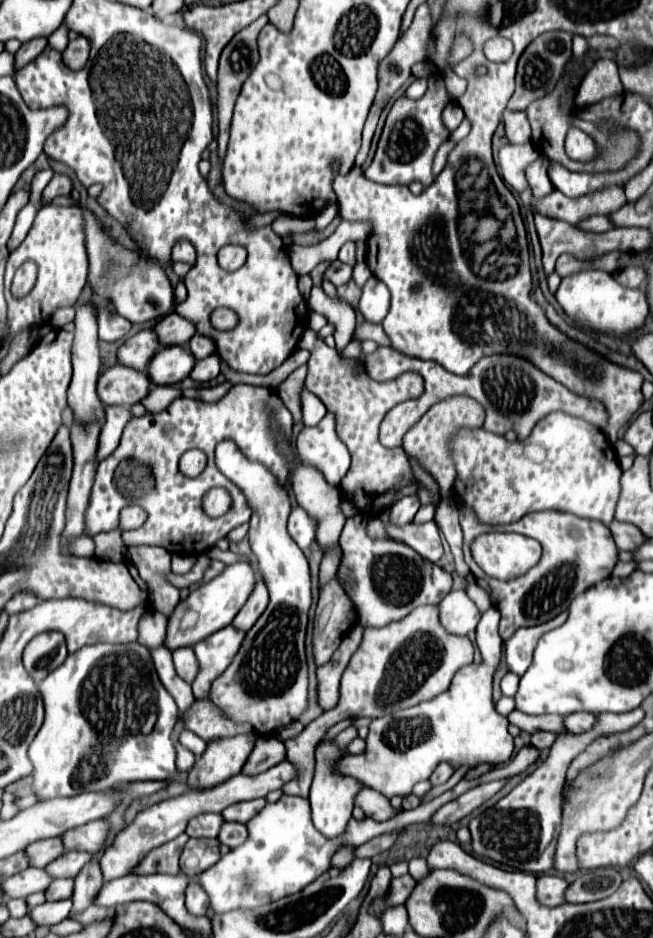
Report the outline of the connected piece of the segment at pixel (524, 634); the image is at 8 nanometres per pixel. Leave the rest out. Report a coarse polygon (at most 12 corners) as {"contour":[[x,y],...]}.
{"contour":[[567,612],[547,624],[517,630],[505,642],[505,660],[517,676],[531,666],[539,636],[561,626]]}

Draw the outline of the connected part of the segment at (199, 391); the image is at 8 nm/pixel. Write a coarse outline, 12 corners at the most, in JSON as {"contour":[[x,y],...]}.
{"contour":[[229,382],[211,388],[183,390],[185,398],[217,402],[231,388]]}

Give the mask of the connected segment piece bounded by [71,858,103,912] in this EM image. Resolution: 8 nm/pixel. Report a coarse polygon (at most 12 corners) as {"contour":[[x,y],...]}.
{"contour":[[95,858],[75,878],[73,912],[97,896],[103,874]]}

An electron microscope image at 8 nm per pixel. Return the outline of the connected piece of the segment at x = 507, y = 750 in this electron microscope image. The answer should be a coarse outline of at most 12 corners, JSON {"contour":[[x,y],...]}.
{"contour":[[497,608],[477,626],[481,664],[447,692],[369,726],[339,772],[393,798],[439,762],[507,762],[495,712]]}

